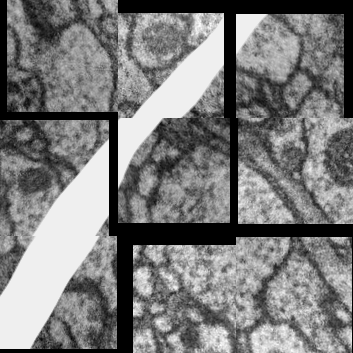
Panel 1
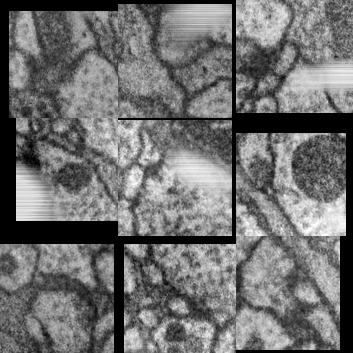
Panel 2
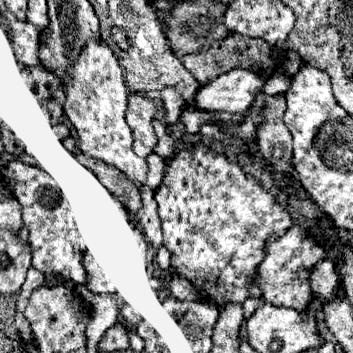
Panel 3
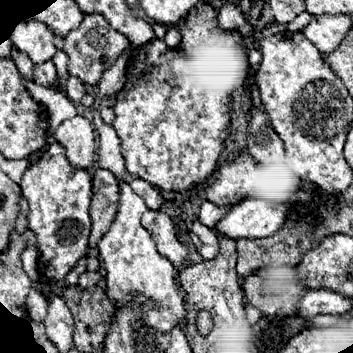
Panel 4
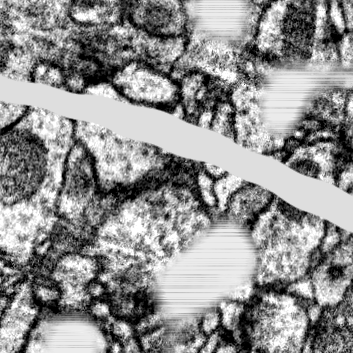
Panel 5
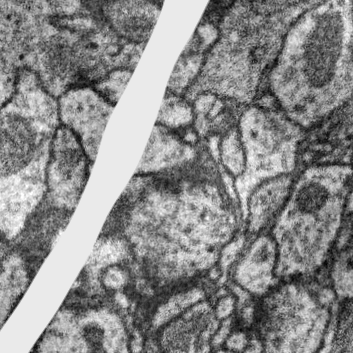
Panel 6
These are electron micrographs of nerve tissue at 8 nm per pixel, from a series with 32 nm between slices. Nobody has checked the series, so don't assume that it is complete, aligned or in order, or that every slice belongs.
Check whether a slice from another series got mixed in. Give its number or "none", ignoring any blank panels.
none

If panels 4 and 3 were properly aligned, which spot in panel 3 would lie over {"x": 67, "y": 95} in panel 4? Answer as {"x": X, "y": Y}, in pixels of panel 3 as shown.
{"x": 121, "y": 311}

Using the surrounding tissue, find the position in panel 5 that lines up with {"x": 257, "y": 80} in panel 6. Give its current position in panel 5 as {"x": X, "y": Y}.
{"x": 240, "y": 60}

